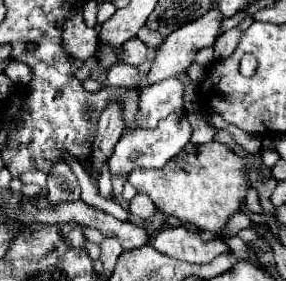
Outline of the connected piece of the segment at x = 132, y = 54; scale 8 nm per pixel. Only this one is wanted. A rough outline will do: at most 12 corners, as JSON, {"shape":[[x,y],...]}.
{"shape":[[140,39],[122,47],[124,63],[140,67],[148,61],[148,47]]}

